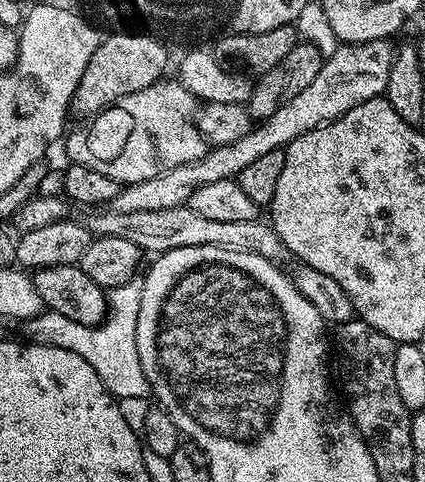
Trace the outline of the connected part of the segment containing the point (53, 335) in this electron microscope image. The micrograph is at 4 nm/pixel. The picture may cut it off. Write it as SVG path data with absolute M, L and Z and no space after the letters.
M141 280L125 281L109 290L108 316L102 324L85 325L68 319L68 315L43 311L21 326L21 336L35 345L64 347L64 351L80 355L80 359L84 359L92 366L92 371L100 375L100 383L104 383L106 390L115 399L126 402L134 401L137 397L149 398L152 390L144 375L144 367L140 367L140 355L136 351L136 315L140 311L141 294Z

